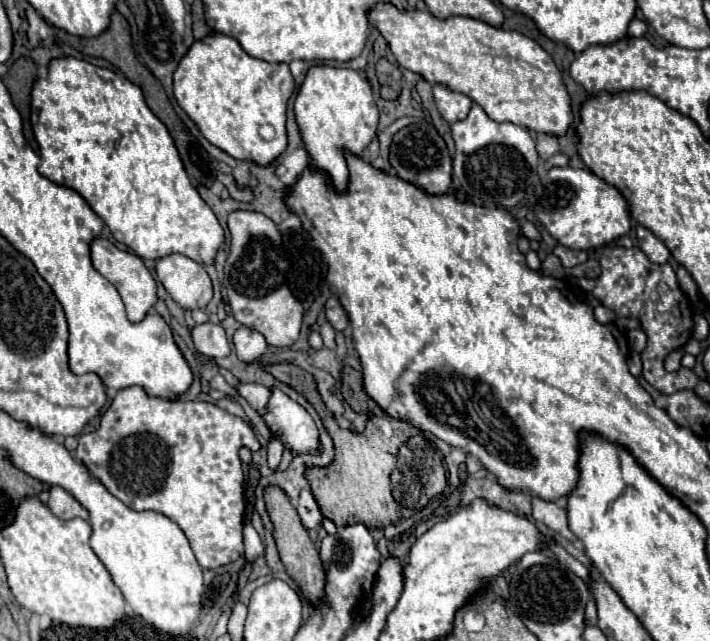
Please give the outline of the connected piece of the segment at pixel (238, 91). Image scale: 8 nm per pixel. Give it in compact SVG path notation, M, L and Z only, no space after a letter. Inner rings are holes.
M211 33L189 47L173 73L173 93L203 137L235 159L267 165L287 147L285 111L293 93L289 65L255 59L229 35Z

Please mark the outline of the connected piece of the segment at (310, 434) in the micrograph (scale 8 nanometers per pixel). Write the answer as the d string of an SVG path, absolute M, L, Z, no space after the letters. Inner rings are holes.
M271 389L269 413L263 417L273 433L279 433L291 453L313 453L319 447L319 433L311 415L283 391Z

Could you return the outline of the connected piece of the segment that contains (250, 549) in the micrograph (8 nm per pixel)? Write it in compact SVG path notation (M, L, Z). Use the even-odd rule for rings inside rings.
M245 523L245 527L243 527L243 543L245 543L245 553L243 553L243 555L245 555L247 559L245 559L245 563L241 565L239 571L243 571L245 565L257 561L257 559L265 553L265 545L263 545L259 533L253 529L251 523Z

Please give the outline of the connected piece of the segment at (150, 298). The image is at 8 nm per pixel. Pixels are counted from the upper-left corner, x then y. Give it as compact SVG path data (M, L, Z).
M95 237L91 241L91 263L93 267L107 279L115 285L115 289L119 291L123 303L125 303L125 309L127 309L127 317L129 321L133 323L139 323L155 305L157 301L157 295L155 295L155 281L149 273L149 269L143 265L141 257L137 257L135 253L131 251L121 251L117 249L109 239L105 237Z

